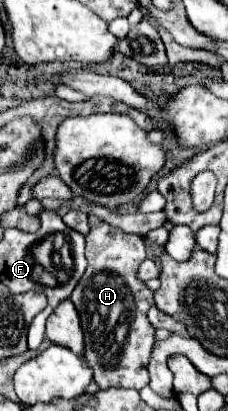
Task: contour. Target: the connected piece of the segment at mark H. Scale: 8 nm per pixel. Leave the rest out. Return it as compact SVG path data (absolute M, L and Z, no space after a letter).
M92 215L85 256L88 267L70 299L80 315L86 341L86 363L94 371L94 381L100 389L124 387L140 391L150 383L148 363L156 341L154 327L146 317L146 311L154 305L154 293L136 277L138 265L146 259L144 239L124 233Z

